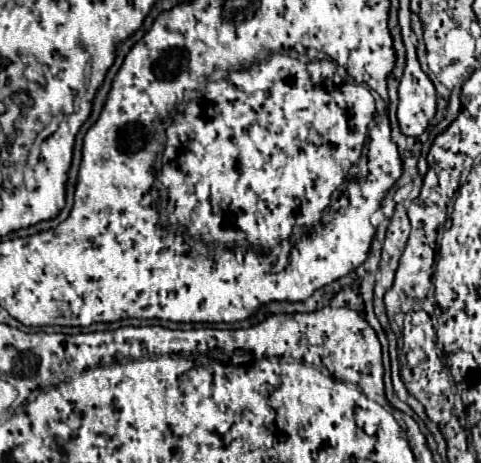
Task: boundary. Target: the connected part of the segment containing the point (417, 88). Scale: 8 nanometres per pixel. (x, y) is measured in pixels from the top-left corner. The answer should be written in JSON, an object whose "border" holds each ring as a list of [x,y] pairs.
{"border":[[[405,38],[407,66],[399,84],[397,118],[401,132],[407,136],[421,136],[437,112],[437,92],[431,78],[421,70],[417,52],[411,40]]]}

